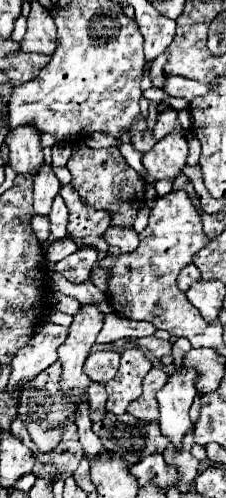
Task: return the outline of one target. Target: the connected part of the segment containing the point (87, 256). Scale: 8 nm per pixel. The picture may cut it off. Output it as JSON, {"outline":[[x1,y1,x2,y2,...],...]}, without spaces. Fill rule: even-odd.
{"outline":[[81,248,81,250,73,252,71,256,67,256,65,260,57,262,55,272,61,272,69,282,81,284,81,282,87,282,95,260,97,260,95,248]]}

